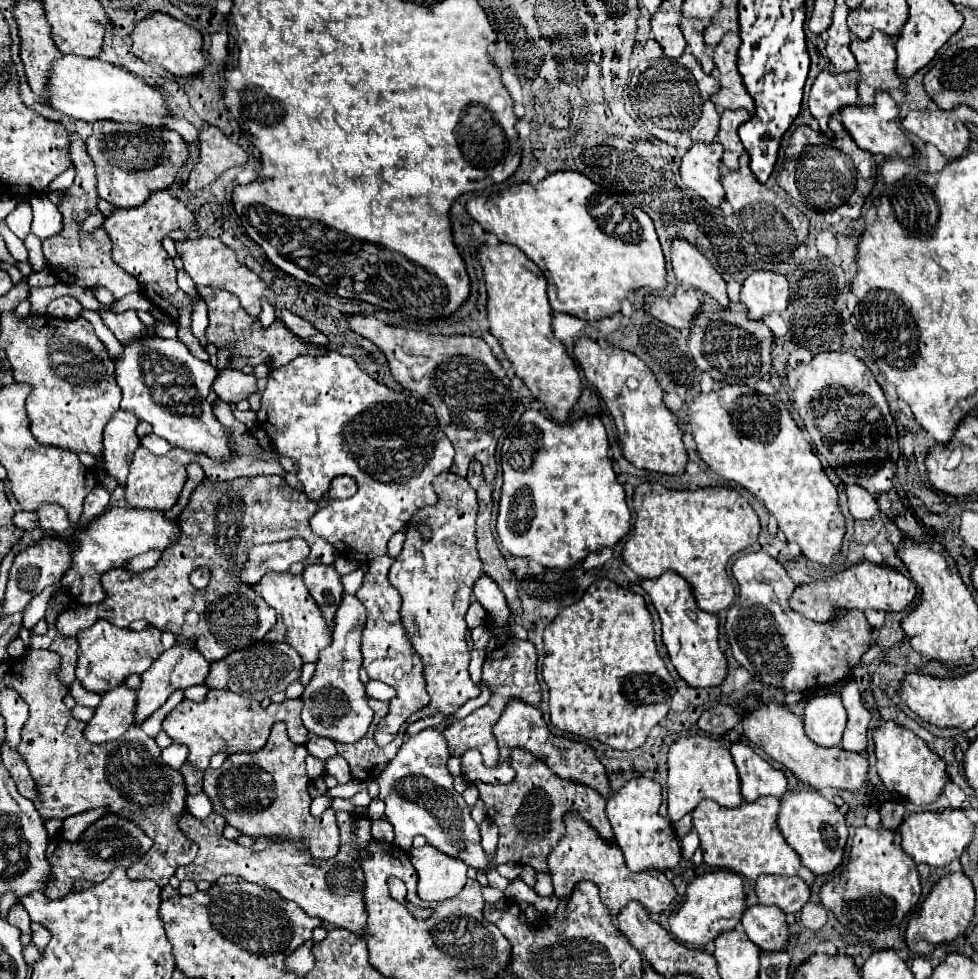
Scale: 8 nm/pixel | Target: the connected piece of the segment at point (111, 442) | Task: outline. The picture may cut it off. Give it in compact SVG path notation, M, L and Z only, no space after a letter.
M118 410L104 428L104 468L118 480L118 484L124 484L132 454L140 444L136 436L138 422L140 420L132 412Z

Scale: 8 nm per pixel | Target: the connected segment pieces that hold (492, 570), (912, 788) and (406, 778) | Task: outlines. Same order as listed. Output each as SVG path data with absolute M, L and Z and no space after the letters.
M478 462L470 464L468 468L468 476L466 476L468 484L476 490L478 494L478 504L480 504L480 510L478 510L478 524L476 524L476 536L478 536L478 554L480 554L480 560L484 564L484 574L490 576L498 586L500 590L504 592L506 600L508 600L508 606L510 606L510 612L514 618L518 618L522 614L522 604L520 604L520 598L518 598L518 592L516 592L516 576L514 572L508 568L508 562L506 562L506 556L500 552L500 546L492 534L492 488L490 484L486 484L484 476L482 476L482 466L478 466Z
M880 722L874 730L874 744L878 758L876 768L888 792L898 792L908 802L918 806L930 804L940 796L944 784L948 782L946 762L942 762L942 758L938 758L938 754L934 754L912 730L906 730L896 722Z
M450 716L446 722L430 726L402 744L394 760L390 760L386 770L378 776L379 798L384 800L384 814L394 826L396 846L410 850L412 838L424 836L436 850L452 858L460 858L464 864L488 874L490 866L480 846L478 824L472 820L464 798L454 790L452 774L448 770L450 750L442 732L452 724L454 718L456 716Z

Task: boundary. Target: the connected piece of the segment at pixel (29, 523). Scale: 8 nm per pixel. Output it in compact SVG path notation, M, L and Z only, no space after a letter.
M18 512L18 514L14 516L14 524L16 524L18 528L22 528L22 530L32 530L32 528L38 526L38 518L36 518L34 512Z

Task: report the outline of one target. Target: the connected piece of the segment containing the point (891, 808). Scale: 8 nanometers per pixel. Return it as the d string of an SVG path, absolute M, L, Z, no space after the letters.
M884 802L880 806L880 816L882 816L882 824L888 828L888 830L898 830L902 820L904 820L904 806L900 802Z

